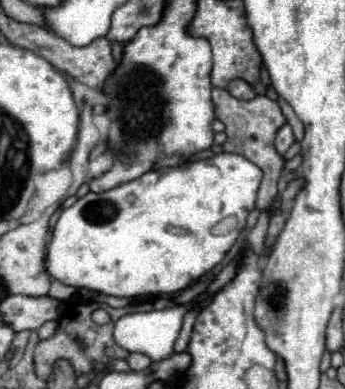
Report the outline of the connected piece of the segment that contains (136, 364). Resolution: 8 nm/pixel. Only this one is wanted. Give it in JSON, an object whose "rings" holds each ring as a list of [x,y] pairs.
{"rings":[[[130,354],[126,362],[128,362],[128,366],[132,370],[146,370],[152,364],[152,360],[148,356],[144,356],[144,354]]]}

